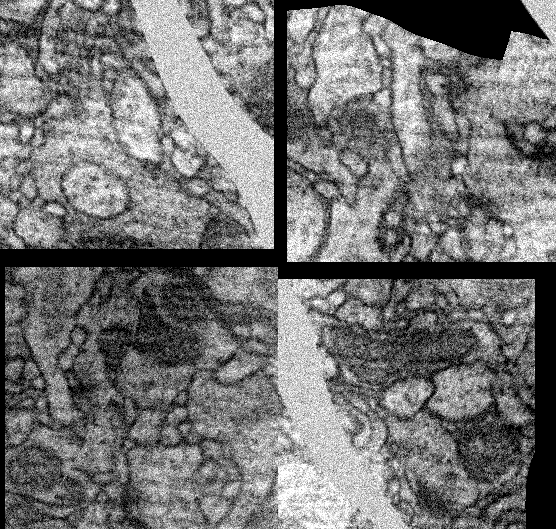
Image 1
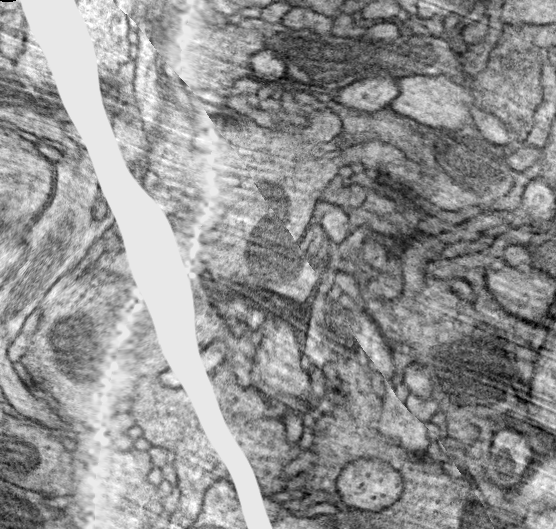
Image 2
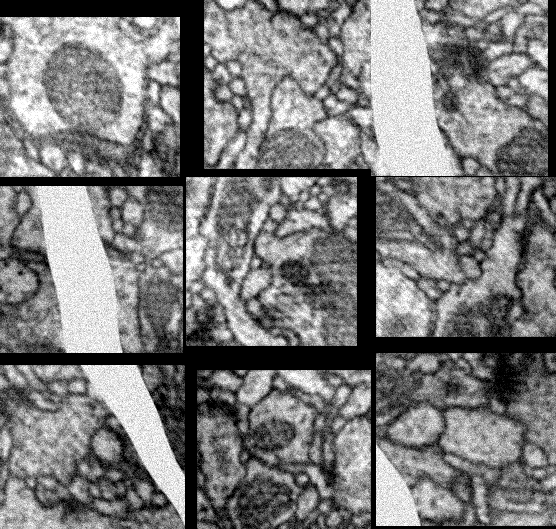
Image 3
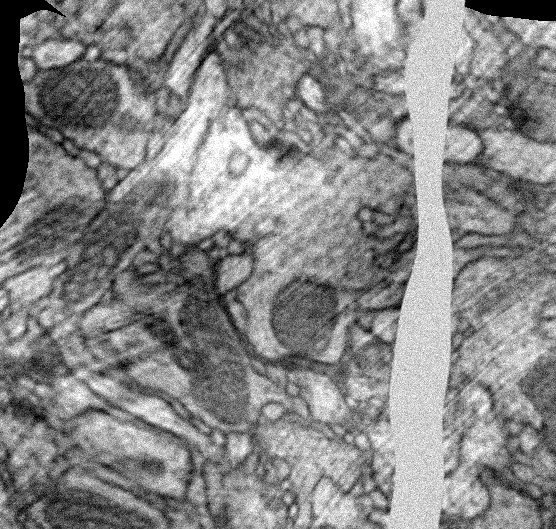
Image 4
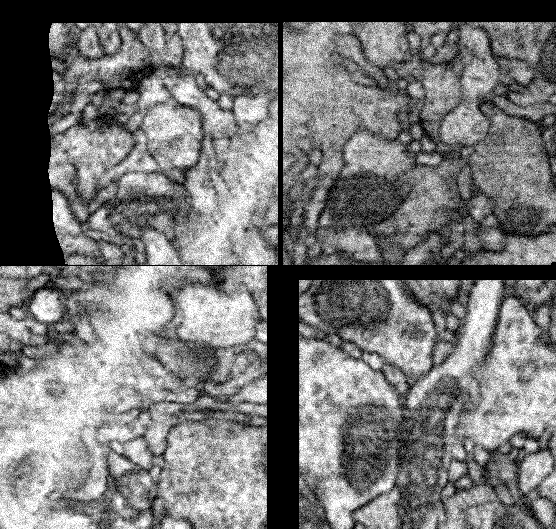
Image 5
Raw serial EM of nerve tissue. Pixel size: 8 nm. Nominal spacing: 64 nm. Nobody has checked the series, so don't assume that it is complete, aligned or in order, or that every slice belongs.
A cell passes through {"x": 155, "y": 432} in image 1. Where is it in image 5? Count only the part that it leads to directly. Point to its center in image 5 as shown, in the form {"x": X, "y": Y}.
{"x": 253, "y": 108}

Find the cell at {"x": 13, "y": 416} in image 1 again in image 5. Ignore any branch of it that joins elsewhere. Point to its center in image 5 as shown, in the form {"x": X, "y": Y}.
{"x": 152, "y": 91}

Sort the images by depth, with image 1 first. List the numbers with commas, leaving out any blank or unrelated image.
1, 2, 3, 4, 5

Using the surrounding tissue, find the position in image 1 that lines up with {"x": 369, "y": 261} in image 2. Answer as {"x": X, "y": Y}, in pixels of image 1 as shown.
{"x": 128, "y": 26}

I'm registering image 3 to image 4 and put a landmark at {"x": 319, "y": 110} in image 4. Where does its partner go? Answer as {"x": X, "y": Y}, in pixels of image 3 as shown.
{"x": 116, "y": 463}

